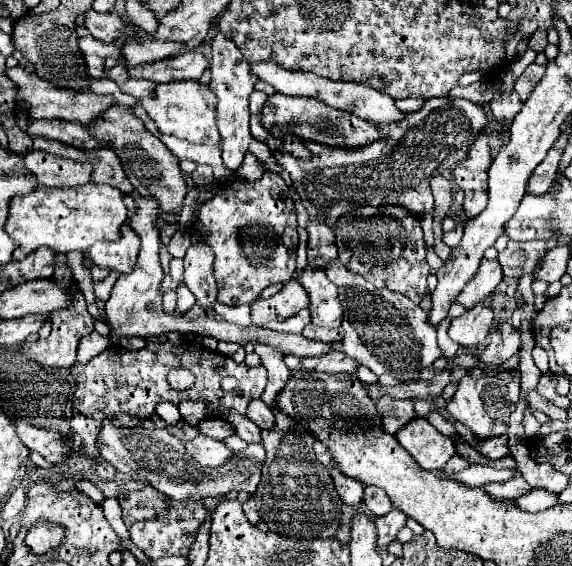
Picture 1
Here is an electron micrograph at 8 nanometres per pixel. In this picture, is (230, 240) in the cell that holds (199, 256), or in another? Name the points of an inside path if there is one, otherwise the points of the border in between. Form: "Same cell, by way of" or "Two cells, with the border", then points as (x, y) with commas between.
Two cells, with the border (190, 246), (204, 245), (212, 251), (212, 254), (214, 254), (213, 269), (215, 279), (217, 280), (218, 301)

